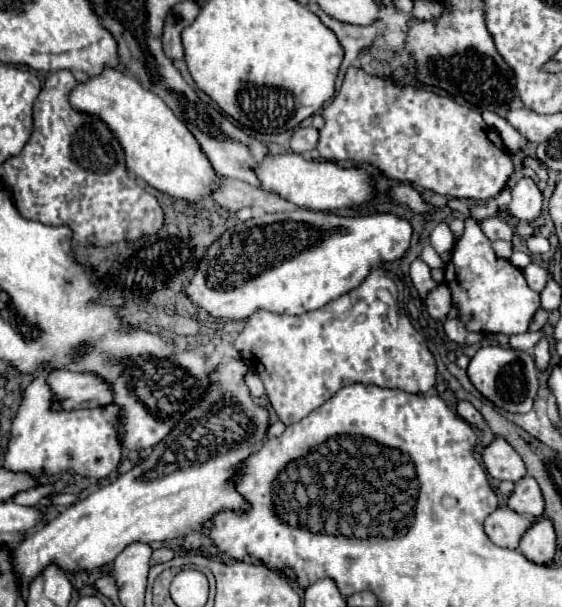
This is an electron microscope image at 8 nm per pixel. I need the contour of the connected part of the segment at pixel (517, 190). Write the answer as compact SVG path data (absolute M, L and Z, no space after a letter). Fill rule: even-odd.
M523 177L513 187L513 201L509 203L509 211L519 221L535 221L543 207L543 193L531 177Z

